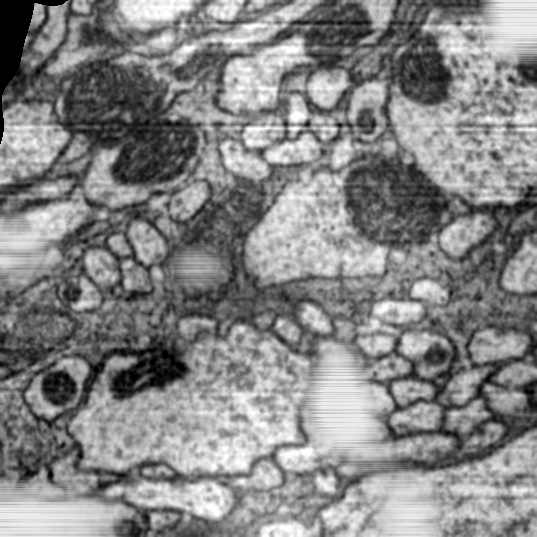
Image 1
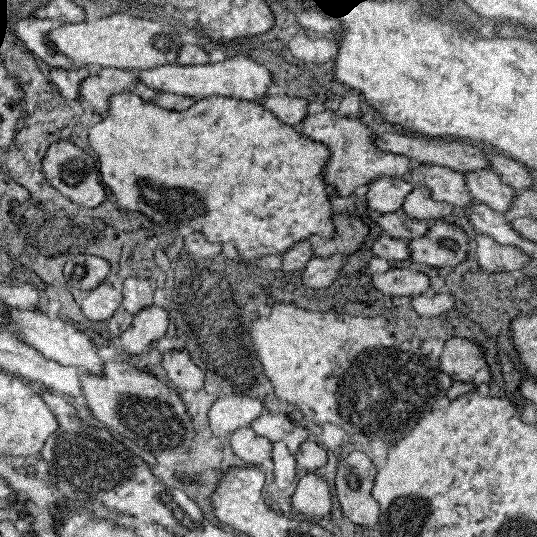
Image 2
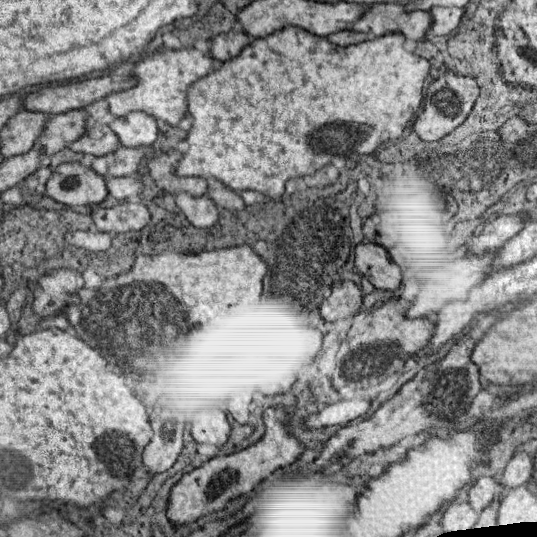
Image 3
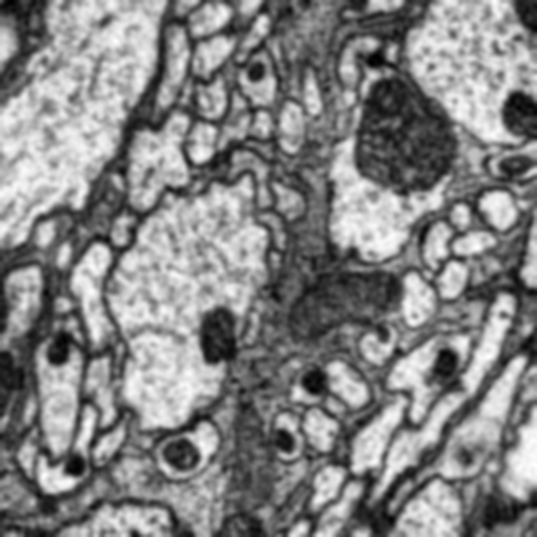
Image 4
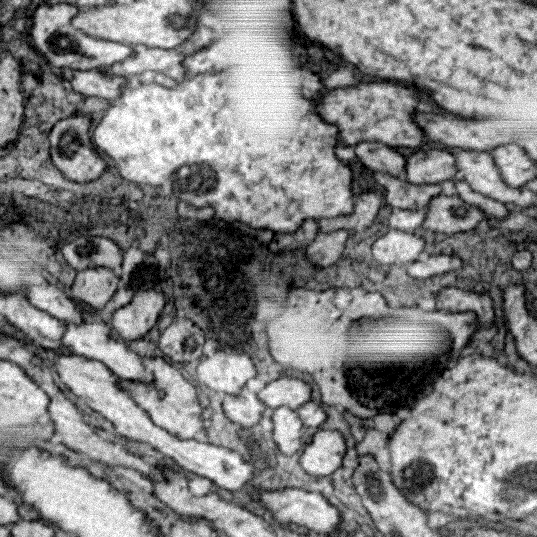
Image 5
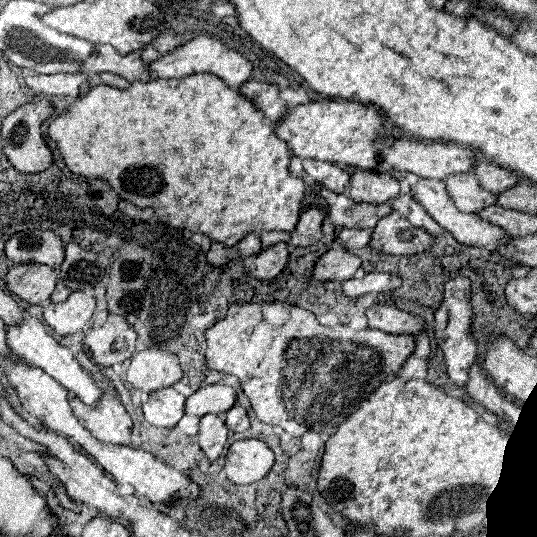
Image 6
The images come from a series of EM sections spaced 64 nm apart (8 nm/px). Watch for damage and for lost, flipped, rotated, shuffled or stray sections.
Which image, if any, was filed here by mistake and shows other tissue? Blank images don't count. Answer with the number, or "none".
none

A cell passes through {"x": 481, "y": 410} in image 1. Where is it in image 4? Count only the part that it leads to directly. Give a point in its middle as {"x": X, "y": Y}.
{"x": 215, "y": 13}

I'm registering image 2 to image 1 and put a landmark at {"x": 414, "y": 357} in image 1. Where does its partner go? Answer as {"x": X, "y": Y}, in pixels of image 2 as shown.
{"x": 421, "y": 240}

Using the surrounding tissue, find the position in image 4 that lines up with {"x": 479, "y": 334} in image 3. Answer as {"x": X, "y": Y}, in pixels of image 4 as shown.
{"x": 416, "y": 484}

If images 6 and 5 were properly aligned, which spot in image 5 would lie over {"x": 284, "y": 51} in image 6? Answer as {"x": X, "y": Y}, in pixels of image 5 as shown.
{"x": 332, "y": 38}

